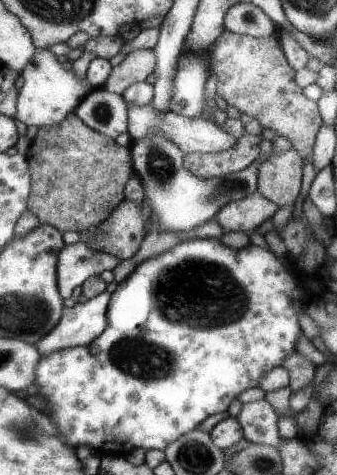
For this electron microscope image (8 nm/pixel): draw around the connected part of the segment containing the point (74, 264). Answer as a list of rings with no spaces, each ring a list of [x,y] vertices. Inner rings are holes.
[[[82,243],[64,247],[58,258],[58,287],[60,296],[70,298],[74,288],[78,288],[91,276],[100,275],[104,270],[114,270],[121,260],[102,251],[94,251]]]

